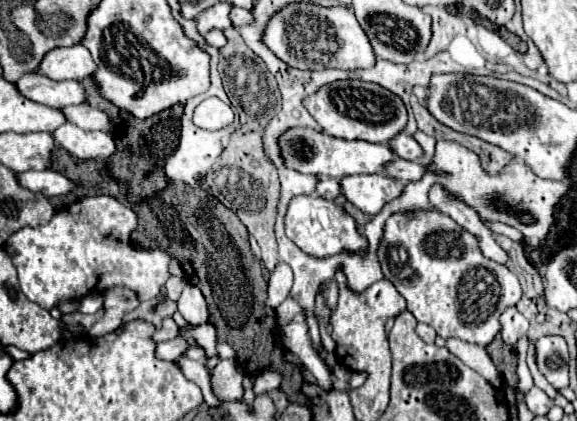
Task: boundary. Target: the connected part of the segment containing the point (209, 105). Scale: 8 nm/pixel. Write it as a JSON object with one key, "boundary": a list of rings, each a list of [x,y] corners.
{"boundary":[[[209,97],[197,105],[193,121],[207,131],[218,130],[233,123],[233,109],[217,97]]]}

